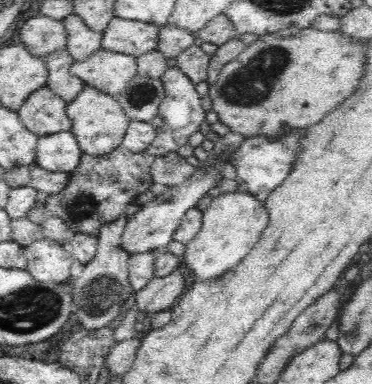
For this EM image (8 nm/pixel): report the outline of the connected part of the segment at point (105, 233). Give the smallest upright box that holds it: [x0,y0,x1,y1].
[72,212,134,330]

